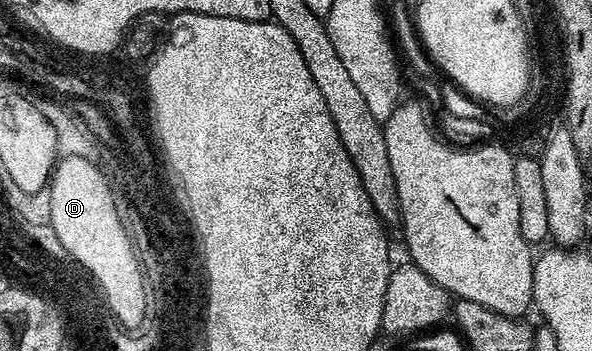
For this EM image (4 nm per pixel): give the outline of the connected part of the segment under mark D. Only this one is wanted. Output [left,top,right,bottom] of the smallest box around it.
[48,157,138,302]

